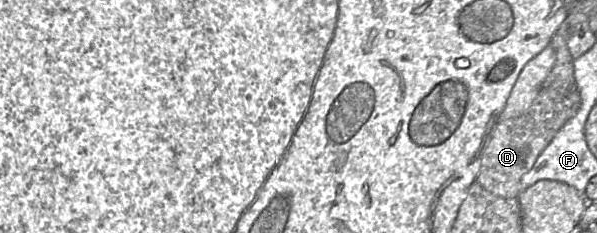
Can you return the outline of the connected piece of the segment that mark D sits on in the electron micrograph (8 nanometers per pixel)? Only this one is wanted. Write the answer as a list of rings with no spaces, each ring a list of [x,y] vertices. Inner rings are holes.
[[[564,20],[549,43],[555,51],[556,61],[537,97],[520,116],[499,120],[487,139],[476,181],[495,196],[518,198],[522,176],[531,170],[541,152],[580,108],[581,96],[575,81],[573,58],[567,40],[568,24]]]

